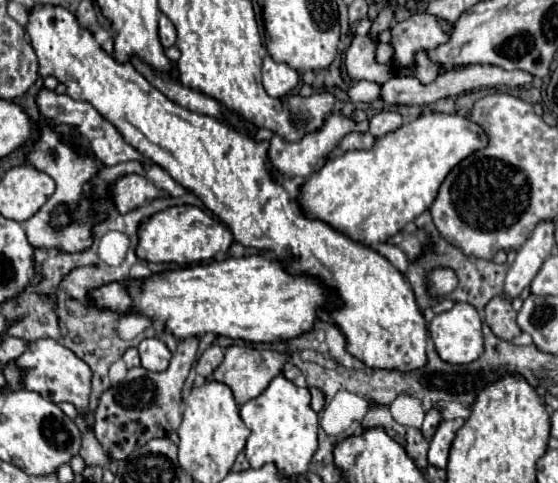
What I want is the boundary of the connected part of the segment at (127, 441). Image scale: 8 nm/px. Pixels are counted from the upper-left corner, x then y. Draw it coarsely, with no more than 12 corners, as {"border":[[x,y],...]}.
{"border":[[199,337],[165,371],[131,367],[101,393],[93,433],[123,461],[181,425]]}

